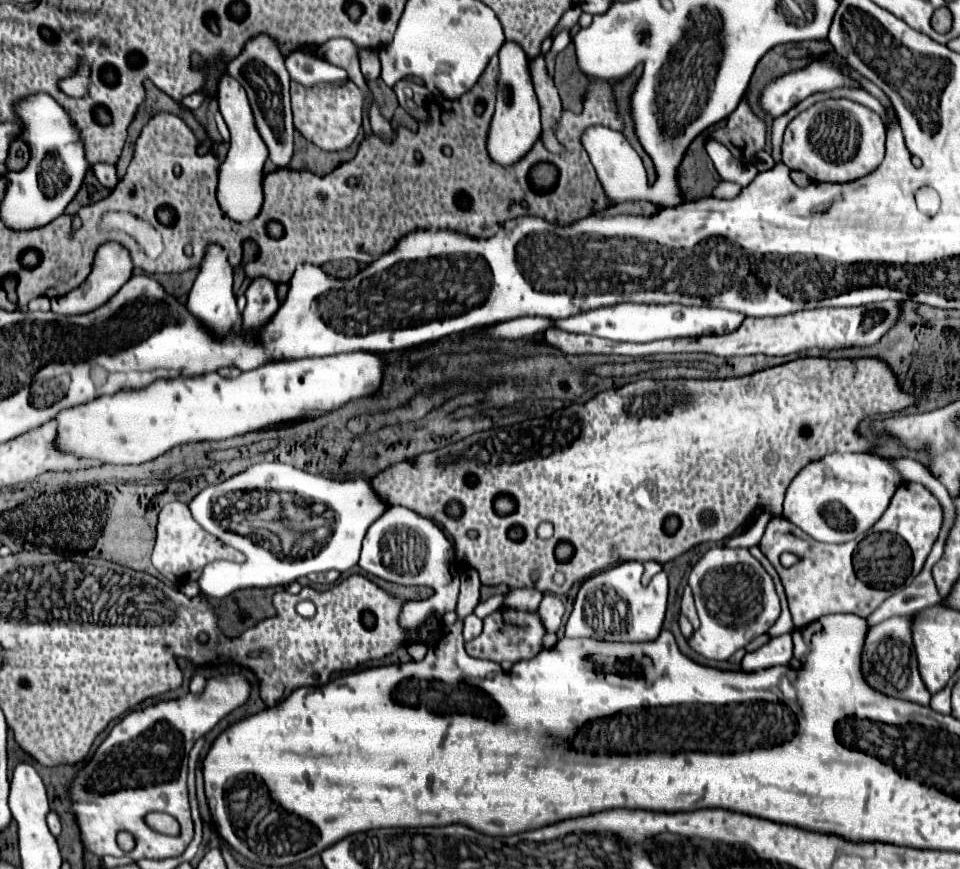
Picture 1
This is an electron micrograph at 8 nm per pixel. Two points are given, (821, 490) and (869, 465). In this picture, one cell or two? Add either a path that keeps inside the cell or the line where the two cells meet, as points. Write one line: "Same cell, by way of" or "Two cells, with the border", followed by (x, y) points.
Same cell, by way of (833, 493), (868, 493), (872, 470)

